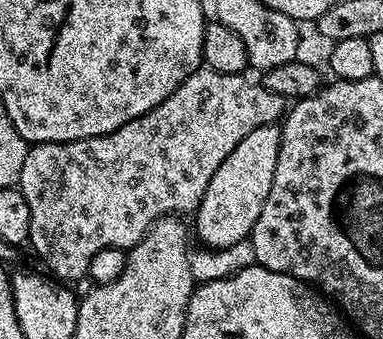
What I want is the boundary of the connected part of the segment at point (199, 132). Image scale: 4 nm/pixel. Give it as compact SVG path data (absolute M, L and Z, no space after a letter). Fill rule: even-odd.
M211 69L195 71L193 75L186 77L186 81L182 81L182 85L178 85L178 89L174 89L174 93L170 93L170 97L166 97L166 101L162 101L162 105L150 109L150 113L142 113L142 117L134 117L134 121L114 129L114 133L106 133L98 137L79 139L69 143L38 143L29 146L26 153L26 162L22 164L22 173L18 184L22 197L26 197L26 205L30 205L28 243L30 247L36 250L37 257L57 275L55 276L57 280L68 281L66 279L80 278L83 280L88 274L90 261L94 257L94 253L102 253L102 249L110 249L111 247L125 249L132 247L138 241L142 241L145 233L166 215L184 213L180 211L195 213L206 193L206 185L210 185L210 177L214 177L218 165L222 165L222 161L226 161L226 157L230 157L234 145L238 145L238 141L243 141L249 133L254 133L254 129L271 123L279 124L283 120L286 114L284 96L266 89L259 82L251 83L250 80L243 79L240 75L228 74L224 71L213 71Z

